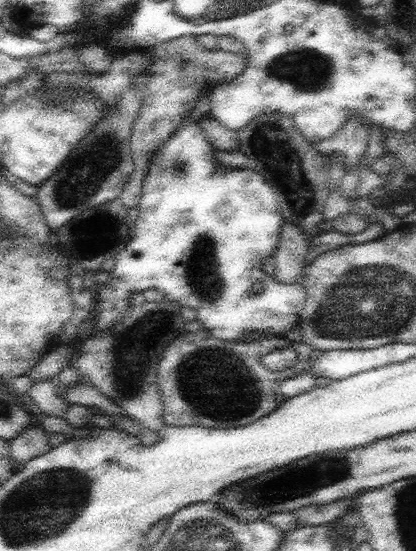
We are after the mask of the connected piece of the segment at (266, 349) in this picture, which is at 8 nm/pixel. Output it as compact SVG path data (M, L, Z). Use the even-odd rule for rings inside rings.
M189 318L185 323L185 329L173 343L167 347L167 351L161 354L161 363L158 367L159 389L164 403L163 421L169 426L187 427L187 425L203 425L203 427L245 427L257 419L264 418L266 415L273 413L285 400L282 393L281 384L285 379L293 378L309 369L308 361L310 359L313 347L301 342L298 338L291 336L265 337L261 343L245 343L244 341L223 342L213 338L201 322ZM291 347L298 351L295 366L289 367L283 371L271 371L265 368L261 359L273 351Z

